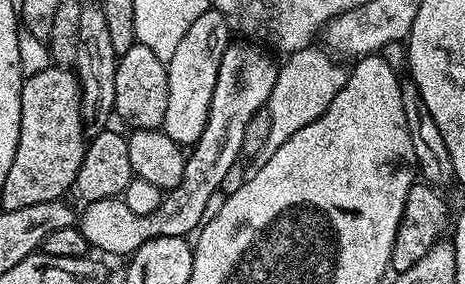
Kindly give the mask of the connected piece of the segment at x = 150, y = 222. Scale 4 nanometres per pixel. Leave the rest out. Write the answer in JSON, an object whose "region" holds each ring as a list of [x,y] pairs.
{"region":[[[231,43],[220,59],[220,71],[216,79],[216,91],[212,91],[212,107],[208,111],[208,123],[192,152],[187,156],[184,179],[163,196],[162,205],[152,215],[136,215],[128,211],[128,203],[122,197],[89,202],[80,213],[80,228],[84,239],[102,253],[115,253],[129,258],[144,243],[157,237],[189,238],[203,224],[206,208],[224,183],[224,175],[233,165],[239,164],[244,126],[256,111],[270,100],[270,92],[278,78],[279,66],[265,53],[258,43]]]}

